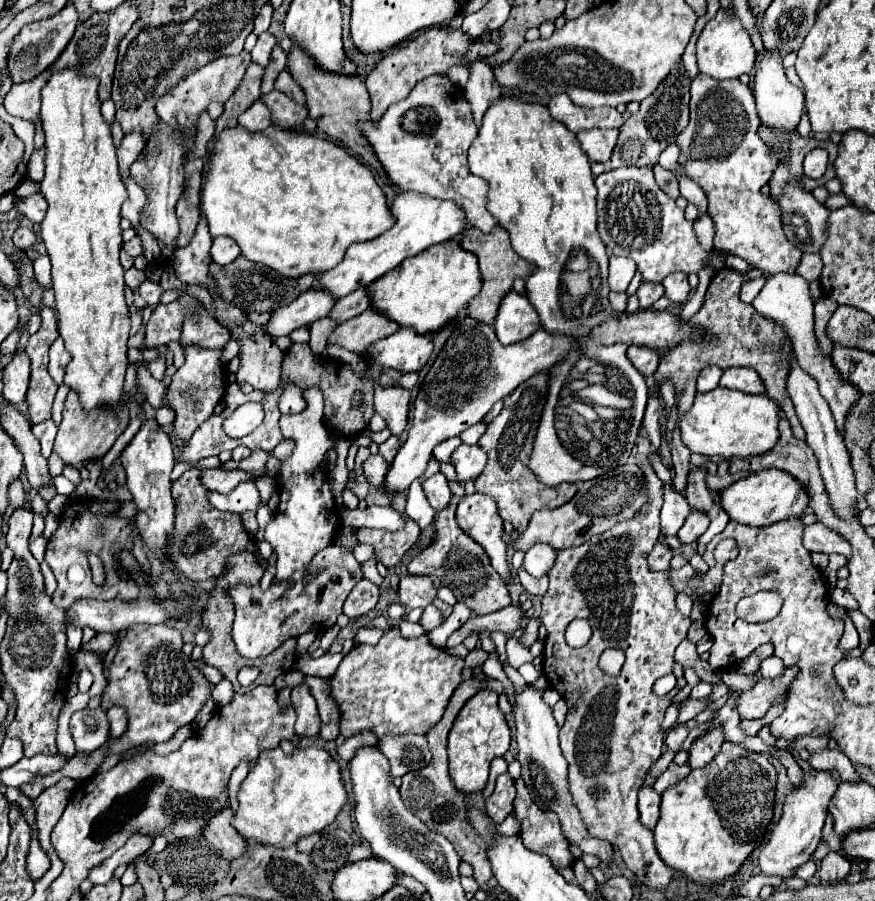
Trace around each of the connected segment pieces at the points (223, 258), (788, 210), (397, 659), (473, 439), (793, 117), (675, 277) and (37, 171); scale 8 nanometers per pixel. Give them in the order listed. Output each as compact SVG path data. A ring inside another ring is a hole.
M216 237L214 239L212 249L210 249L210 257L212 257L214 263L228 265L238 255L240 255L240 249L238 249L238 243L234 239L230 239L230 237Z
M796 181L786 187L780 207L784 233L790 243L794 243L802 253L820 253L826 243L826 221L830 211L818 203L812 193L802 191Z
M394 627L382 635L378 645L356 645L340 663L338 671L328 679L330 695L340 709L340 735L352 737L362 731L372 731L378 739L384 735L406 735L428 733L442 717L448 699L454 689L462 683L464 659L448 655L444 649L434 647L426 635L418 639L404 639L400 629Z
M480 421L480 423L472 425L470 429L466 429L464 433L460 433L460 439L468 445L477 444L478 439L484 435L484 431L486 431L486 423L484 423L484 421Z
M778 51L766 53L762 59L762 65L758 65L754 75L754 99L756 99L756 109L762 123L780 127L780 129L794 129L798 125L802 115L802 105L804 105L804 93L800 87L792 85L786 79Z
M670 273L664 281L662 281L664 289L666 289L666 297L672 303L684 303L690 295L690 285L688 285L688 277L686 273Z
M36 149L30 163L28 163L28 177L42 181L44 177L44 161L46 161L46 149Z

